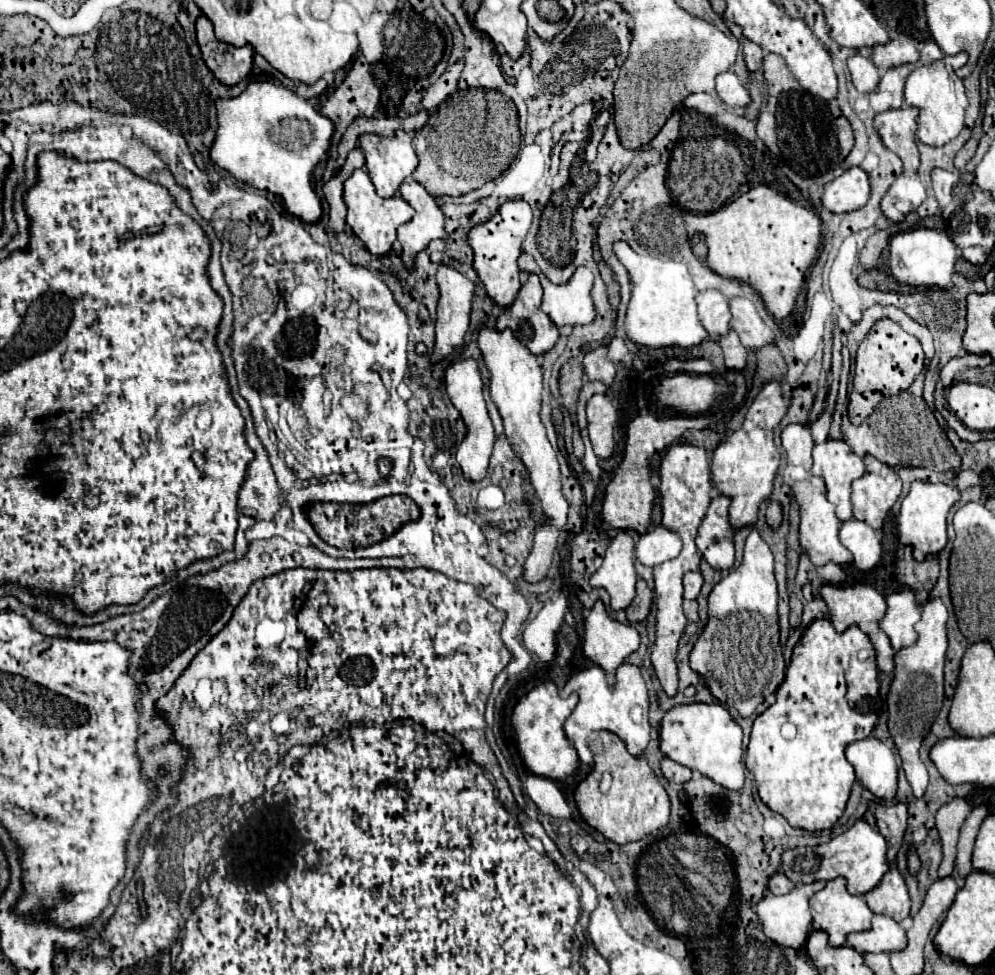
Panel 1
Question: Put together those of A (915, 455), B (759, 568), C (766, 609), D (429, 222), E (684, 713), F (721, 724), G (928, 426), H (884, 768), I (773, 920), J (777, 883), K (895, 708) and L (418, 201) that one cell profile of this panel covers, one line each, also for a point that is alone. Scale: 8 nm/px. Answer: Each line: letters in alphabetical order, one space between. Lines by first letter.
A G
B C
D L
E F
H
I
J
K

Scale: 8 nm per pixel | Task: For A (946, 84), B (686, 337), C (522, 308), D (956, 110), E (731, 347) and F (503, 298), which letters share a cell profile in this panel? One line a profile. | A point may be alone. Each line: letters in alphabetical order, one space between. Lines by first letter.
A D
B
C
E
F

